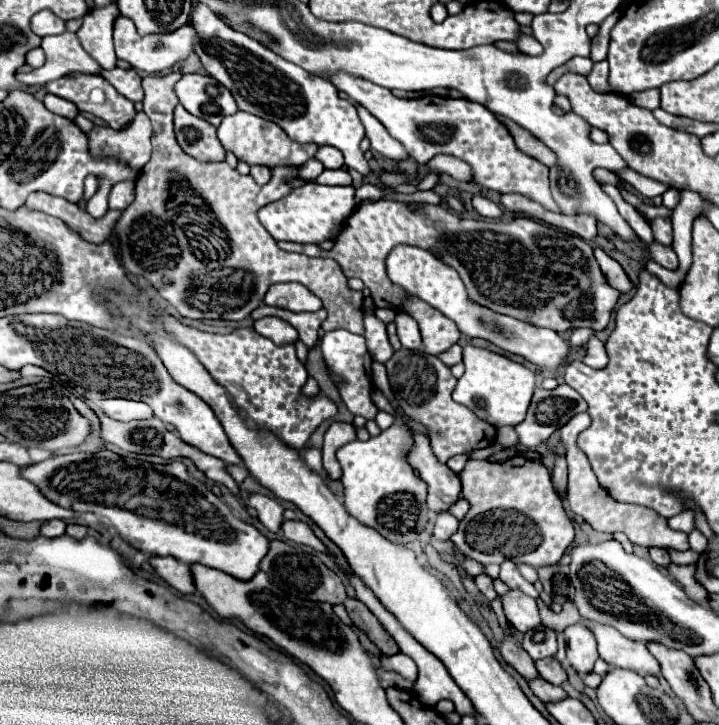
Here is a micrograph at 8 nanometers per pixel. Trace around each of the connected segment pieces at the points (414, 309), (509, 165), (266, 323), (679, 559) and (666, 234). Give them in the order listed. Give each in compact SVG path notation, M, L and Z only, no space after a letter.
M410 297L406 301L406 309L420 327L424 351L428 355L440 355L460 339L458 327L440 311L432 309L428 303L418 301L418 297Z
M334 73L330 81L338 91L344 91L352 101L368 109L386 131L404 145L418 165L426 165L436 155L454 155L472 167L474 183L480 187L498 193L520 193L542 203L546 209L554 205L548 185L548 167L522 153L508 129L484 105L468 99L446 99L436 95L400 99L392 95L392 91L350 73Z
M264 317L260 321L254 323L254 329L260 331L262 335L270 337L276 345L288 345L288 343L296 343L298 341L298 333L292 325L288 325L286 321L282 319L276 319L276 317Z
M689 549L684 552L676 551L676 550L668 550L671 561L677 565L689 565L689 564L697 564L699 561L700 554L694 552Z
M656 217L650 221L652 227L652 235L656 243L662 245L670 245L672 243L672 225L670 225L670 217Z

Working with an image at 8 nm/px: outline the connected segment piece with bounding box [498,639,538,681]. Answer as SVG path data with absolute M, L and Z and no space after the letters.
M504 639L500 645L498 645L498 651L502 655L502 659L514 667L526 681L530 681L532 677L536 677L536 667L534 667L534 661L524 653L524 649L514 643L512 639Z

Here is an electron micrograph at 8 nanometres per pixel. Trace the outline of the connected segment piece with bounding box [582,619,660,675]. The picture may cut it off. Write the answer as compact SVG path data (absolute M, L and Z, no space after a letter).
M582 619L582 625L586 625L594 633L594 637L598 641L600 659L604 659L608 665L630 669L640 675L658 675L660 673L660 665L656 663L652 653L646 649L646 645L628 641L616 629L608 627L608 625L600 625L596 621Z

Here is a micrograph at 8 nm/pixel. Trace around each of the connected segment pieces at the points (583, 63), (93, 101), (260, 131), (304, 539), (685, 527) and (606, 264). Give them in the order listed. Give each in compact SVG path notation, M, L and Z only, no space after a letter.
M576 57L576 59L570 59L570 61L568 61L564 67L560 67L560 69L562 69L562 71L566 71L566 69L568 69L568 71L572 71L572 69L574 69L576 73L582 73L582 75L586 75L586 73L590 71L590 65L592 65L592 63L590 63L590 59Z
M88 75L88 89L74 89L74 97L66 99L72 101L78 111L104 119L116 131L128 127L136 115L134 103L122 97L102 75Z
M238 111L230 117L224 117L224 121L218 127L218 139L224 145L226 151L232 151L238 161L246 161L250 167L252 165L264 165L268 169L272 167L300 167L304 161L312 159L316 155L316 145L302 145L292 141L278 125L272 121L260 119L256 115Z
M284 521L284 523L282 523L282 535L284 535L288 541L302 543L302 545L314 547L316 551L324 551L324 553L328 553L328 549L322 545L322 541L312 533L312 529L310 529L306 523Z
M684 509L682 515L676 515L672 519L668 519L668 527L674 529L674 531L684 531L684 533L690 533L694 529L694 513Z
M598 247L594 249L594 257L596 257L596 261L598 261L598 265L600 265L606 281L608 281L614 289L618 289L620 293L628 293L628 291L632 289L632 283L630 283L630 279L626 277L626 273L624 273L624 269L620 267L620 263L616 263L612 257L608 257L608 255L606 255L602 249L598 249Z

